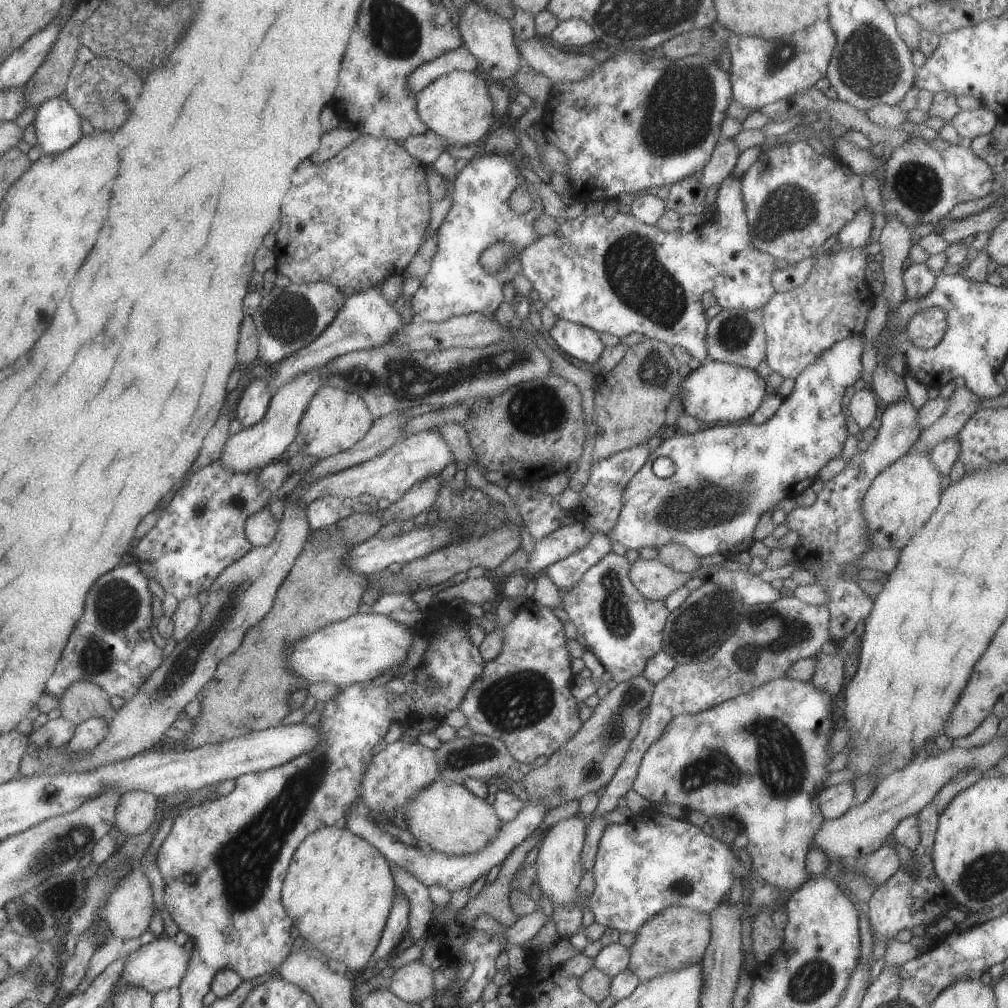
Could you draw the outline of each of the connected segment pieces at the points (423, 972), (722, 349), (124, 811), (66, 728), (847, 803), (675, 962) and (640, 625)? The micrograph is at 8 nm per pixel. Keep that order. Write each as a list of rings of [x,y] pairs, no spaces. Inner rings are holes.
[[[420,960],[409,961],[394,971],[388,989],[402,1001],[419,1004],[435,993],[432,970]]]
[[[721,309],[706,324],[707,358],[755,370],[766,355],[762,310]]]
[[[143,791],[123,793],[116,804],[114,825],[127,836],[141,834],[155,820],[157,802],[156,796]]]
[[[58,717],[48,719],[44,724],[28,734],[28,742],[33,743],[37,749],[57,748],[65,746],[73,736],[76,726],[66,718]]]
[[[852,781],[821,789],[817,796],[819,812],[824,819],[836,819],[855,803]]]
[[[671,905],[650,916],[634,934],[634,942],[628,948],[628,968],[640,981],[648,981],[666,971],[673,971],[702,961],[704,950],[710,941],[710,916],[689,907]]]
[[[609,551],[583,573],[571,590],[560,594],[562,608],[575,626],[577,634],[581,634],[585,639],[585,648],[594,654],[604,670],[617,683],[641,675],[647,659],[660,651],[662,630],[669,611],[662,600],[650,601],[633,586],[628,577],[629,567],[625,555],[620,556]]]

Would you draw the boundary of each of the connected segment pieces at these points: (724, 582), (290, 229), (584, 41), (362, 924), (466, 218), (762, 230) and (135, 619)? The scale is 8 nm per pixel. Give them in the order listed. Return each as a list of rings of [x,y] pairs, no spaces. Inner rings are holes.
[[[715,568],[703,580],[714,581],[725,587],[727,591],[735,592],[740,598],[740,606],[772,603],[782,596],[770,583],[759,579],[755,574],[745,573],[743,570],[725,571]]]
[[[359,135],[331,160],[323,164],[303,160],[291,174],[291,186],[281,202],[281,228],[275,234],[275,271],[295,284],[323,281],[337,289],[351,286],[367,290],[379,280],[404,272],[429,224],[431,202],[425,165],[420,160],[411,157],[393,139]]]
[[[570,18],[558,22],[558,25],[548,34],[554,44],[571,48],[571,46],[587,46],[597,40],[591,26],[580,18]]]
[[[321,826],[307,834],[293,853],[280,901],[300,934],[300,943],[346,964],[349,974],[363,968],[384,929],[396,884],[386,858],[349,830]]]
[[[491,153],[469,159],[456,174],[453,183],[450,208],[436,230],[436,251],[429,272],[410,296],[410,307],[415,319],[430,323],[471,313],[493,316],[503,300],[501,288],[507,282],[512,282],[517,274],[522,274],[522,266],[517,257],[513,256],[503,269],[488,273],[479,264],[480,254],[496,242],[511,245],[514,250],[530,245],[538,237],[533,222],[543,212],[537,188],[533,188],[505,158]],[[517,186],[524,186],[532,200],[532,207],[525,214],[515,214],[508,203],[509,195]]]
[[[778,137],[773,140],[775,142],[770,141],[769,146],[759,146],[759,156],[741,175],[744,213],[752,245],[757,250],[770,254],[773,258],[786,260],[788,264],[796,263],[811,257],[831,234],[837,234],[866,206],[861,191],[861,177],[843,163],[815,153],[803,138],[783,144],[778,142]]]
[[[133,561],[125,566],[117,566],[111,572],[103,574],[91,588],[85,598],[85,610],[77,620],[67,646],[63,648],[61,660],[57,662],[53,674],[47,678],[45,693],[56,696],[59,700],[64,690],[75,681],[85,681],[96,684],[110,697],[115,694],[119,698],[129,700],[139,687],[151,676],[151,673],[161,664],[161,650],[151,640],[151,596],[148,589],[148,578],[139,570]]]

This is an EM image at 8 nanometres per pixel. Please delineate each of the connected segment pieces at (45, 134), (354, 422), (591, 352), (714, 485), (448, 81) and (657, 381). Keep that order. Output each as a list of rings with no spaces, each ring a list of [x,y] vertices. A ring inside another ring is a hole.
[[[64,96],[46,100],[36,107],[32,123],[36,147],[41,154],[63,152],[82,137],[81,117],[69,106]]]
[[[323,385],[309,399],[299,419],[294,441],[303,454],[315,456],[320,461],[351,448],[355,442],[365,436],[373,421],[362,398],[353,393]]]
[[[558,319],[549,334],[565,354],[591,365],[599,360],[603,352],[599,333],[583,325]]]
[[[851,335],[837,342],[834,342],[830,347],[827,347],[823,352],[812,362],[807,365],[801,374],[794,380],[792,391],[777,407],[777,410],[773,413],[771,418],[765,420],[761,424],[755,424],[751,420],[739,423],[726,424],[724,426],[716,426],[708,428],[706,430],[697,431],[691,434],[685,434],[683,432],[676,432],[670,438],[661,441],[660,445],[650,452],[647,460],[643,463],[643,466],[631,477],[631,480],[623,487],[622,490],[622,505],[620,511],[612,529],[609,529],[605,536],[608,538],[610,544],[616,543],[622,544],[626,549],[633,549],[638,551],[643,547],[659,548],[667,543],[679,543],[686,546],[691,552],[694,552],[698,557],[707,557],[711,554],[722,554],[727,557],[731,557],[737,552],[747,551],[753,540],[753,529],[757,520],[763,512],[772,511],[776,504],[783,500],[783,498],[796,497],[801,494],[803,490],[809,487],[816,479],[817,471],[829,462],[832,458],[837,458],[841,455],[843,450],[843,442],[845,442],[845,436],[847,436],[847,429],[845,426],[845,418],[841,411],[841,398],[843,398],[843,391],[847,386],[859,385],[861,364],[860,357],[863,353],[862,348],[862,336]],[[658,456],[668,457],[674,464],[674,472],[671,476],[660,479],[651,472],[650,464]]]
[[[450,70],[415,94],[419,120],[435,134],[455,147],[478,144],[494,126],[493,100],[487,93],[488,84],[474,71]]]
[[[643,338],[637,344],[627,346],[624,356],[609,372],[609,384],[605,384],[605,388],[609,386],[613,388],[609,396],[600,387],[600,376],[596,377],[594,380],[597,383],[594,388],[594,423],[598,429],[593,440],[592,462],[632,446],[645,445],[651,436],[661,432],[665,418],[665,408],[667,408],[667,404],[669,404],[673,395],[677,394],[681,381],[677,373],[679,364],[670,347],[671,344],[647,338]]]

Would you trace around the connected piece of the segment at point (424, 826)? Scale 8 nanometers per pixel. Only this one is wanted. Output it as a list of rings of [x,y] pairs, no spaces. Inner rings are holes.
[[[443,778],[426,786],[406,806],[404,817],[406,829],[413,842],[426,844],[433,851],[449,856],[473,854],[481,850],[495,835],[502,820],[496,815],[492,805],[476,797],[463,785]]]

